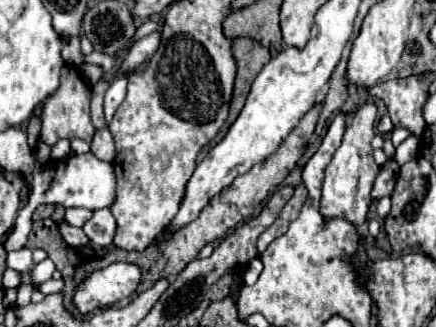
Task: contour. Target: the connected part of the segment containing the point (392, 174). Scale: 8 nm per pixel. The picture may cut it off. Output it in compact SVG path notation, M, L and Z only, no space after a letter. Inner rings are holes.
M389 159L377 179L375 179L375 185L373 185L373 191L371 191L371 197L373 199L381 199L385 195L391 195L393 193L393 187L395 187L395 181L397 181L397 175L399 175L399 165L395 163L395 159Z

